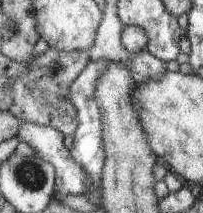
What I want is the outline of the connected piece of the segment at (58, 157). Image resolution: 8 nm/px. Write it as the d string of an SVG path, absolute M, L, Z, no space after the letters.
M22 122L17 135L34 150L37 157L54 167L54 188L59 194L83 196L92 181L88 173L63 144L64 135L51 126Z

